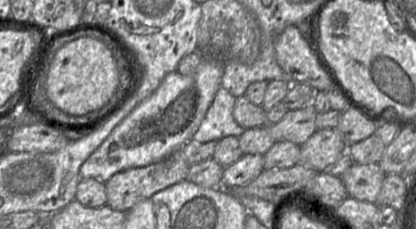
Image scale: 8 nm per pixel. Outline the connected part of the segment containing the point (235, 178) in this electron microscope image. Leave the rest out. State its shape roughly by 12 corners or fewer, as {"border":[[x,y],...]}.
{"border":[[244,154],[224,167],[221,188],[251,182],[264,170],[262,154]]}

